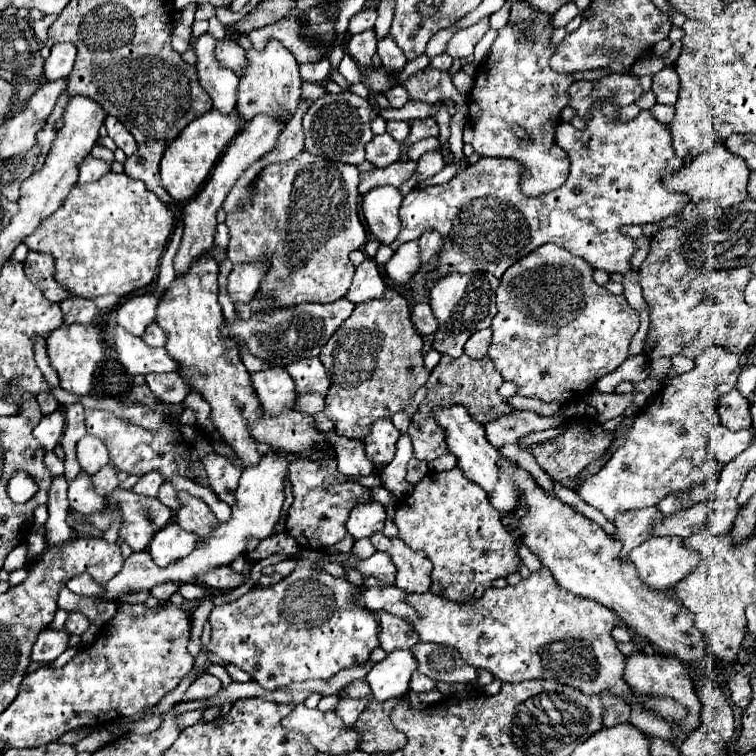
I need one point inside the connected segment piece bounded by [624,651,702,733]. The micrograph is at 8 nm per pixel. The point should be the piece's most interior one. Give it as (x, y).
(655, 674)

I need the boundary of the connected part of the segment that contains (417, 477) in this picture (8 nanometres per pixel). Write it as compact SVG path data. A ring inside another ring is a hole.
M413 457L407 465L406 481L415 485L425 477L427 473L429 473L427 463Z

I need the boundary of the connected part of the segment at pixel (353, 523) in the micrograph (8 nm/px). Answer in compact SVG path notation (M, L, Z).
M370 499L358 503L358 507L352 509L346 529L354 539L362 539L380 533L384 529L384 521L386 521L386 509L378 501Z

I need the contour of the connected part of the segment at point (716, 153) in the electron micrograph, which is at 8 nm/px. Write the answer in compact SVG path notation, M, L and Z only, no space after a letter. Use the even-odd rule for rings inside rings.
M716 145L710 151L688 161L680 171L664 171L664 187L674 193L686 193L690 201L710 199L716 201L720 207L732 207L742 203L748 197L746 193L748 175L750 169L744 163L744 159L730 153L724 145Z

